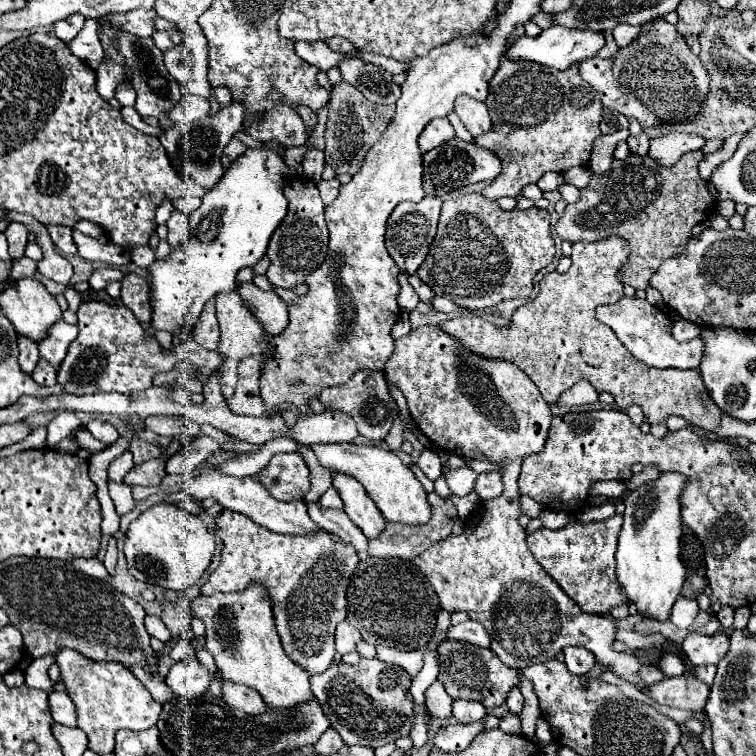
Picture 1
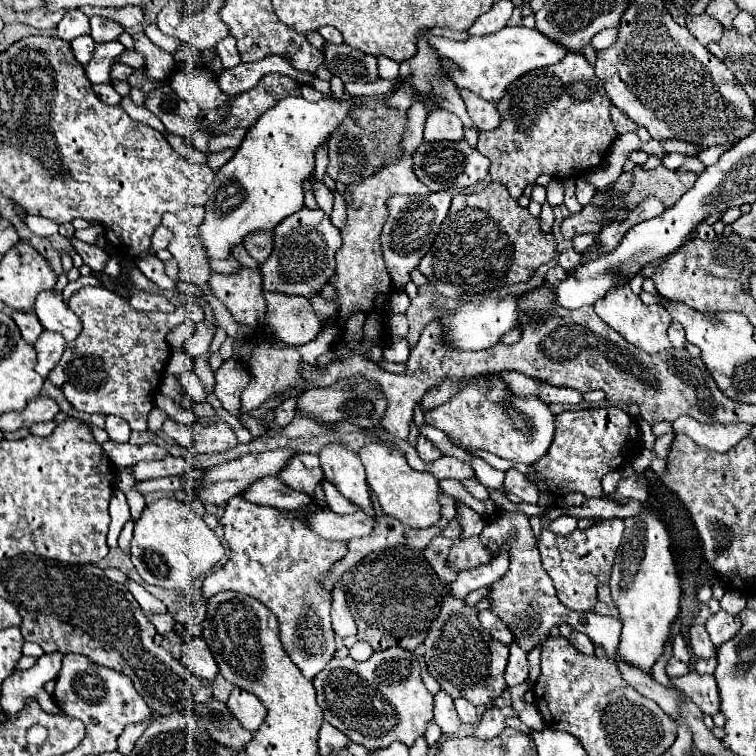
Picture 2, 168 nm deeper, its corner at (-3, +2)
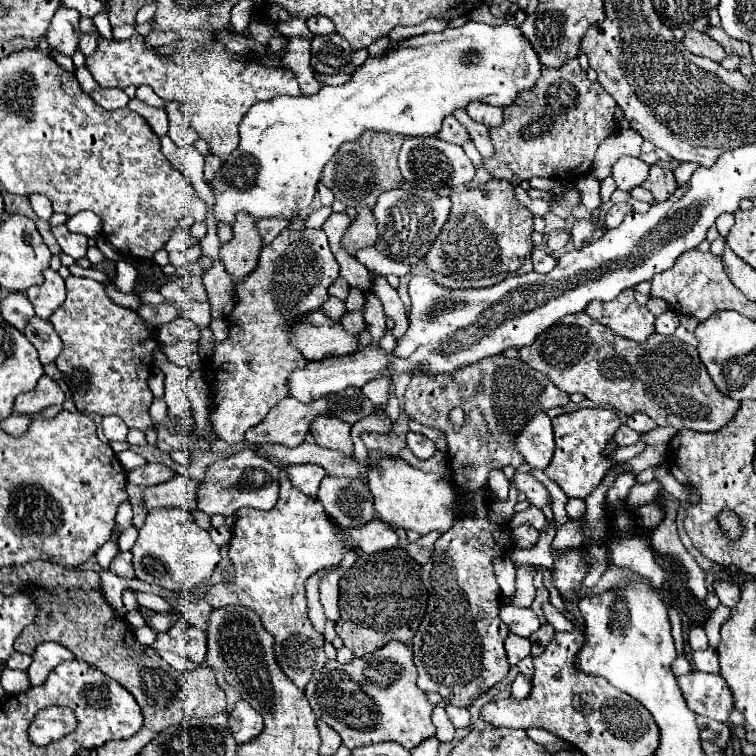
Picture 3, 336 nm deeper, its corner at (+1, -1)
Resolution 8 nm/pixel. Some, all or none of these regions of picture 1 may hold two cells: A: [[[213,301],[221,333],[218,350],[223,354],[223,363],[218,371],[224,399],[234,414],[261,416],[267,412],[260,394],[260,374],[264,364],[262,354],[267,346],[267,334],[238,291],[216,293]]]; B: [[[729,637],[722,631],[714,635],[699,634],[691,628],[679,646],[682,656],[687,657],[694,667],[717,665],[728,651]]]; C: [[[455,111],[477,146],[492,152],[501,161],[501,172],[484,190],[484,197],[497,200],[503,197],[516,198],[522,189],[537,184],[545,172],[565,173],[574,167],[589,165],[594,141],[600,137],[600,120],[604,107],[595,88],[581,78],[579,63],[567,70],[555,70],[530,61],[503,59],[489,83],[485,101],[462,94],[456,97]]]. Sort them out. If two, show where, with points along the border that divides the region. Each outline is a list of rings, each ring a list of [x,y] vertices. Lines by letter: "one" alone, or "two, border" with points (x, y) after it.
A: one
B: one
C: two, border (485, 101), (484, 103), (491, 119), (491, 127), (488, 131), (481, 133), (475, 138)

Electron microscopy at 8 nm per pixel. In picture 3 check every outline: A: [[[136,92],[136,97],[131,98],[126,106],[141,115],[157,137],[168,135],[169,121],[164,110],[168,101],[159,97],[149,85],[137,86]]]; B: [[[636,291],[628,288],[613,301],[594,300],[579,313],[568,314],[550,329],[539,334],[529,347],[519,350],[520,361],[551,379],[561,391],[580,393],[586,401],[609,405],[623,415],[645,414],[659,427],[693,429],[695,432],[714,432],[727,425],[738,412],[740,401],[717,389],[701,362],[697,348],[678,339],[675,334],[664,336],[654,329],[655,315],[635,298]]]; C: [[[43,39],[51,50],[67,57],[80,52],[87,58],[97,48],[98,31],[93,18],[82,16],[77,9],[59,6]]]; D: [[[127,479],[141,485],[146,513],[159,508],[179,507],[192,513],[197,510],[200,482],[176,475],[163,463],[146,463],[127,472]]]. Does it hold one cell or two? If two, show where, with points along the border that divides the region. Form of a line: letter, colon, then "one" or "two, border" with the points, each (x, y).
A: two, border (136, 97), (146, 104), (151, 104), (163, 110)
B: two, border (583, 310), (596, 322), (632, 340), (643, 341), (655, 332)
C: two, border (82, 16), (78, 20), (78, 51)
D: two, border (175, 475), (168, 480), (144, 488)

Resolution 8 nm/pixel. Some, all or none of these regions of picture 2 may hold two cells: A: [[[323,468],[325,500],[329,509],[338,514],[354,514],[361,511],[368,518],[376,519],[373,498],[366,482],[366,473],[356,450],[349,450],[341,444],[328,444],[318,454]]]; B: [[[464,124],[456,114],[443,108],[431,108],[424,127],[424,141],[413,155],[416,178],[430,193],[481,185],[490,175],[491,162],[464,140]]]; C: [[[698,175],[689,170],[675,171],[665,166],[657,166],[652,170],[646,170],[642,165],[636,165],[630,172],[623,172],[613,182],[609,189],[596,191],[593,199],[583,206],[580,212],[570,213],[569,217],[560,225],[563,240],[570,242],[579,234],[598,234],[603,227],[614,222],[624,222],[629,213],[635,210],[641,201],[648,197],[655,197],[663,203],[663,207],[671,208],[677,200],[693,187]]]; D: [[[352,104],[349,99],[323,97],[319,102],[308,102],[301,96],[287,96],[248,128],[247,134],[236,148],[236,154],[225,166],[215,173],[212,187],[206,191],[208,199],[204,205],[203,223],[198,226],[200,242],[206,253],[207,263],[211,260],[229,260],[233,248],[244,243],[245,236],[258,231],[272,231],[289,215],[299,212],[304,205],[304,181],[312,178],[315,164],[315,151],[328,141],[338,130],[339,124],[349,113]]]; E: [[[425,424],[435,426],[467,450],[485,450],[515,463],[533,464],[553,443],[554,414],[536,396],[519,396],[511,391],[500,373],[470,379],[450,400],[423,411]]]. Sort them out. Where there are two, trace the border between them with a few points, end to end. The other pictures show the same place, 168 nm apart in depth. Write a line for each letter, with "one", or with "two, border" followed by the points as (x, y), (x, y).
A: two, border (324, 481), (327, 480), (358, 510)
B: two, border (463, 139), (443, 140), (424, 141)
C: one
D: one
E: one

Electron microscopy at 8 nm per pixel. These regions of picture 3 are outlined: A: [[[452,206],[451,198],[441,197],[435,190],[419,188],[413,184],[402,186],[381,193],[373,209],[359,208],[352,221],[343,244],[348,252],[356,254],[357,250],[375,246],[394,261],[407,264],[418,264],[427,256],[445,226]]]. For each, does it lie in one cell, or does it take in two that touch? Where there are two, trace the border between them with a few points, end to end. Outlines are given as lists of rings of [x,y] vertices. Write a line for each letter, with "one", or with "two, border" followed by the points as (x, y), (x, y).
A: two, border (372, 210), (377, 231), (374, 245)

